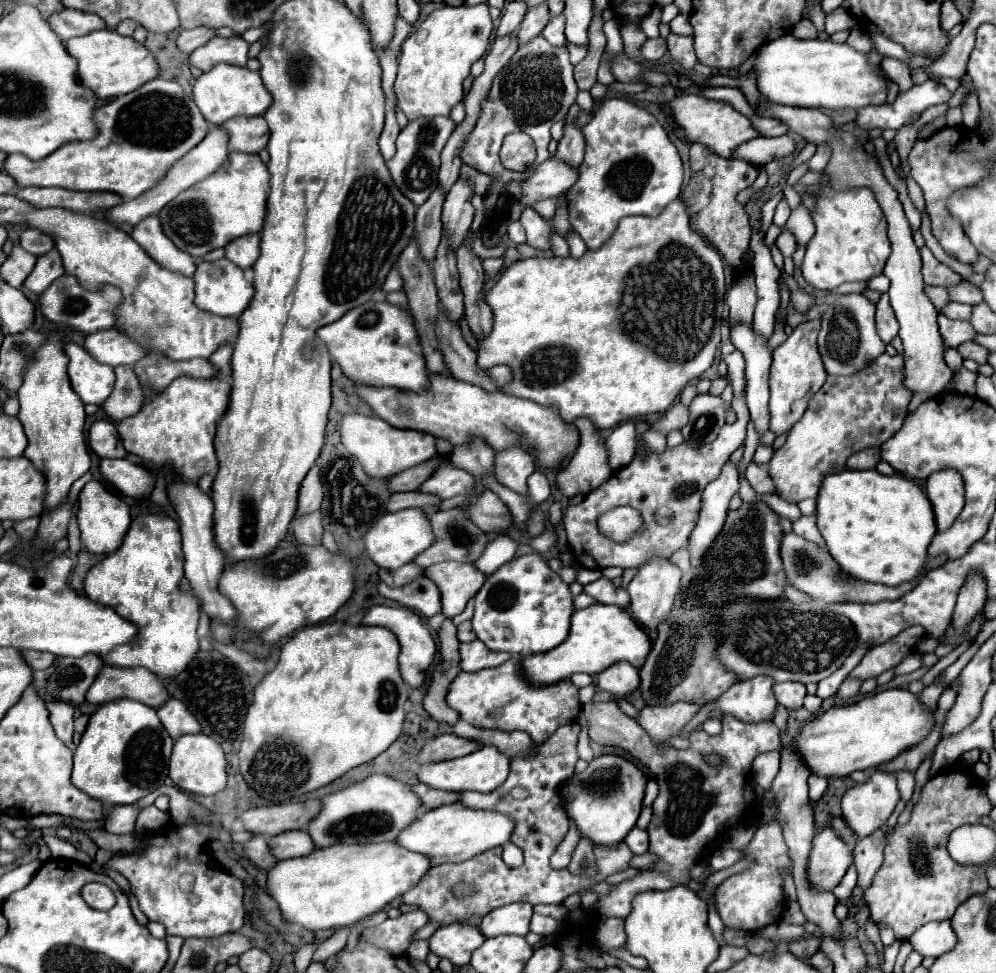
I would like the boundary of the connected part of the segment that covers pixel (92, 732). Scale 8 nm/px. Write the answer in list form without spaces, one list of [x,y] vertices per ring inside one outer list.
[[[134,699],[108,701],[90,717],[82,741],[74,751],[72,783],[104,805],[136,803],[164,785],[172,747],[174,741],[160,723],[156,709]]]

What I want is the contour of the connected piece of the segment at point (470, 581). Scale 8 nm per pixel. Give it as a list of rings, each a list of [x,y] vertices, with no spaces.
[[[444,561],[426,569],[426,577],[432,579],[442,595],[442,613],[454,617],[464,611],[466,603],[478,593],[486,575],[474,563]]]

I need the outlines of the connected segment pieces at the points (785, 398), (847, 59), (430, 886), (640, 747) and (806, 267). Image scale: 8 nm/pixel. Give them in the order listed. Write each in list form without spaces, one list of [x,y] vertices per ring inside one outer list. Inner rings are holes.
[[[820,319],[800,323],[792,335],[774,349],[770,367],[770,431],[776,435],[790,431],[790,427],[804,415],[808,399],[822,387],[826,379],[824,365],[820,363],[820,353],[816,351],[816,339],[820,331]]]
[[[794,35],[772,39],[758,47],[752,71],[756,71],[756,85],[762,97],[780,105],[860,109],[884,103],[886,81],[880,77],[878,67],[870,67],[866,55],[830,39],[798,39]]]
[[[564,725],[560,727],[546,743],[542,743],[538,747],[538,753],[530,759],[530,757],[516,757],[512,759],[510,763],[510,775],[508,779],[492,793],[476,793],[476,791],[462,791],[460,793],[460,805],[468,807],[468,809],[484,809],[484,811],[498,811],[498,813],[504,813],[504,815],[510,815],[514,819],[514,831],[512,831],[512,837],[510,841],[514,845],[518,845],[522,851],[524,851],[524,863],[520,867],[508,867],[504,865],[502,861],[502,847],[494,847],[494,849],[488,849],[468,861],[462,861],[462,863],[450,863],[450,865],[438,865],[438,867],[432,867],[424,879],[420,879],[420,883],[416,887],[412,887],[410,891],[406,891],[402,895],[402,901],[406,905],[418,905],[422,911],[428,913],[428,917],[432,921],[438,921],[442,925],[448,925],[448,923],[480,923],[480,919],[490,913],[492,909],[496,907],[502,907],[502,905],[508,905],[508,903],[516,903],[516,901],[528,901],[532,905],[538,905],[538,903],[562,903],[568,895],[572,893],[578,893],[580,887],[588,887],[588,885],[594,885],[602,879],[606,879],[608,875],[614,875],[618,871],[624,871],[630,867],[630,861],[634,857],[634,853],[628,849],[626,843],[620,843],[618,847],[594,847],[594,853],[596,853],[596,865],[598,865],[598,877],[596,879],[584,879],[584,877],[576,877],[576,875],[570,875],[568,869],[552,869],[550,867],[550,857],[552,853],[556,851],[556,847],[560,845],[560,841],[564,839],[564,835],[568,833],[568,817],[564,813],[564,809],[558,805],[558,787],[562,781],[566,781],[572,773],[574,773],[574,765],[578,761],[578,755],[576,755],[576,737],[578,737],[578,731],[580,731],[580,725]],[[514,791],[522,791],[522,795],[518,797],[518,793]],[[456,885],[468,885],[470,887],[470,893],[462,895],[462,897],[456,897],[454,895],[454,887]]]
[[[616,701],[610,703],[586,703],[584,717],[588,723],[590,739],[598,745],[620,747],[628,751],[636,761],[640,761],[658,783],[658,797],[652,805],[652,821],[648,825],[650,835],[650,853],[658,855],[654,869],[638,873],[634,879],[622,881],[602,897],[600,911],[606,917],[628,917],[632,909],[632,899],[644,891],[664,891],[676,885],[682,885],[690,879],[688,869],[696,863],[698,855],[712,853],[718,847],[720,837],[726,833],[726,819],[744,811],[744,783],[750,773],[750,763],[756,755],[766,751],[776,751],[782,747],[780,729],[774,721],[764,723],[744,723],[734,715],[722,717],[722,735],[710,737],[702,729],[692,731],[690,749],[674,749],[654,745],[648,733],[628,715],[624,715]],[[718,753],[726,759],[722,767],[710,767],[704,761],[704,755]]]
[[[828,183],[820,185],[810,215],[816,225],[816,233],[806,243],[806,255],[802,261],[802,275],[808,285],[818,291],[832,291],[846,281],[868,281],[870,277],[876,277],[884,271],[884,263],[890,255],[890,241],[886,235],[888,223],[884,223],[884,215],[880,215],[880,205],[876,203],[868,187],[860,187],[860,191],[832,191]]]

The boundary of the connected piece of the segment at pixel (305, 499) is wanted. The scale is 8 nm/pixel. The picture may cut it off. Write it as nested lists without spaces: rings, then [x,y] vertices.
[[[312,467],[306,475],[306,479],[302,481],[300,493],[298,493],[298,513],[306,513],[306,511],[316,511],[320,509],[324,491],[322,491],[322,483],[320,483],[320,467]]]

